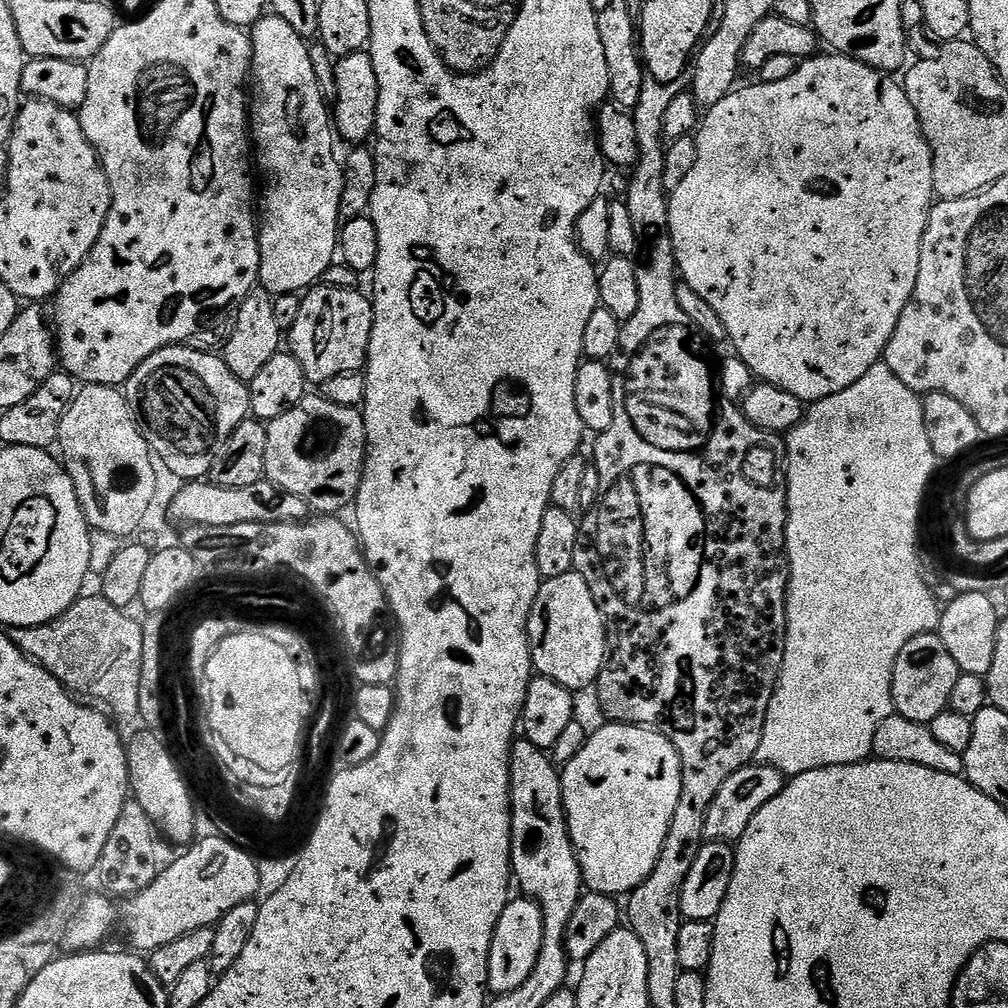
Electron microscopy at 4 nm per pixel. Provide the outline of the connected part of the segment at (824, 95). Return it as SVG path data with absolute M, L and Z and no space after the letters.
M817 54L808 57L807 60L799 61L794 74L790 74L790 78L782 78L782 82L770 82L769 84L753 82L749 88L737 87L729 96L722 98L722 102L707 109L699 121L698 131L694 136L698 146L698 158L694 162L690 174L686 174L686 179L677 188L671 189L668 198L668 229L672 235L672 245L676 251L676 266L683 283L689 284L694 290L694 294L706 298L706 303L714 309L714 314L718 314L718 318L722 318L727 343L732 343L731 351L740 356L742 362L746 362L746 366L750 366L752 375L757 381L780 387L787 394L792 394L803 402L815 402L822 398L830 398L830 394L838 394L842 390L846 390L847 387L854 385L854 382L858 382L871 367L883 361L886 346L894 334L894 326L898 326L898 318L902 318L902 310L906 310L906 302L910 302L910 298L914 294L914 286L918 282L918 258L922 250L922 234L926 230L928 211L934 203L932 151L924 136L918 114L914 110L910 98L904 93L903 83L899 79L893 78L889 73L880 72L849 56L827 55Z

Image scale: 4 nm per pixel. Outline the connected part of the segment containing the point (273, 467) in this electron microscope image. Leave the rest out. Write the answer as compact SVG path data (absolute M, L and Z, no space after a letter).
M323 394L312 395L305 395L304 400L286 410L282 418L267 421L264 476L282 490L298 494L298 498L305 500L313 513L340 514L347 504L349 507L355 501L364 473L364 459L368 457L364 413L359 407L340 406Z

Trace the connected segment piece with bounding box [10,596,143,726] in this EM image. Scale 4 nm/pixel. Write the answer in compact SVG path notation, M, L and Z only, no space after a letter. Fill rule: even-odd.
M103 596L80 597L58 618L42 626L13 628L10 635L31 660L54 674L54 678L58 678L58 682L69 692L89 701L97 700L92 701L97 705L105 704L100 706L111 713L117 725L136 724L140 720L143 623L128 615L132 614L118 606L110 606L110 602L106 602Z

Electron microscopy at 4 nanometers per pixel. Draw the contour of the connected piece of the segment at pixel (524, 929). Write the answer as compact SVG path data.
M527 898L509 899L506 910L502 910L502 918L498 918L498 926L494 930L494 938L488 955L488 991L501 996L507 992L518 990L526 978L534 970L538 962L538 954L542 950L542 912L533 900Z

